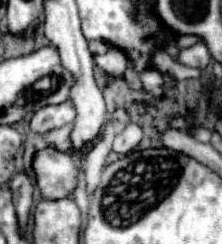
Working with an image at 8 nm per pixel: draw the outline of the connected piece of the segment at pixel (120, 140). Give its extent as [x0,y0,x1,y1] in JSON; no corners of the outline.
[113,125,141,155]

